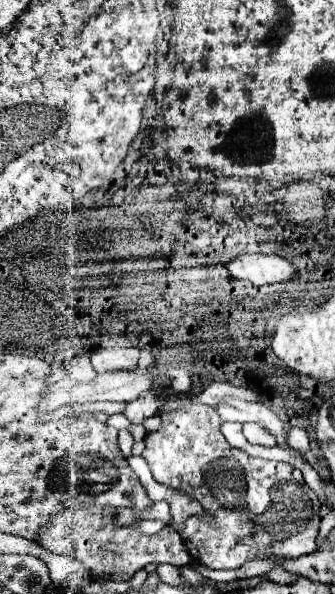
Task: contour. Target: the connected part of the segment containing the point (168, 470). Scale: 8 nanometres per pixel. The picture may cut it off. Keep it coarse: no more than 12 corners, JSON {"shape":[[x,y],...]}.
{"shape":[[209,405],[161,415],[143,457],[215,527],[179,531],[207,569],[317,547],[299,469],[255,459]]}

